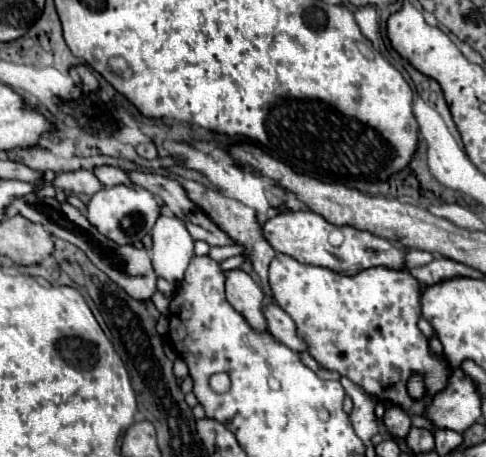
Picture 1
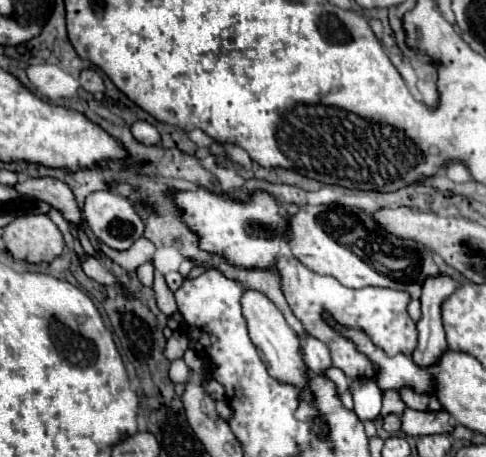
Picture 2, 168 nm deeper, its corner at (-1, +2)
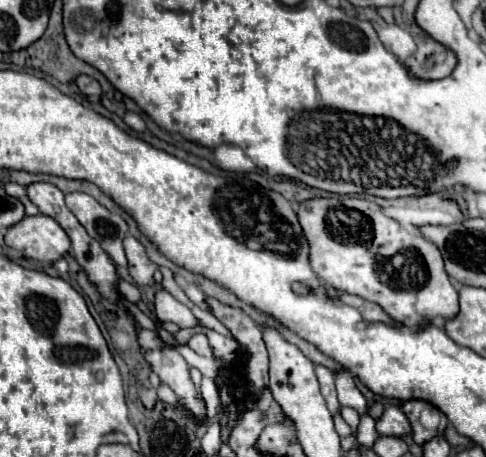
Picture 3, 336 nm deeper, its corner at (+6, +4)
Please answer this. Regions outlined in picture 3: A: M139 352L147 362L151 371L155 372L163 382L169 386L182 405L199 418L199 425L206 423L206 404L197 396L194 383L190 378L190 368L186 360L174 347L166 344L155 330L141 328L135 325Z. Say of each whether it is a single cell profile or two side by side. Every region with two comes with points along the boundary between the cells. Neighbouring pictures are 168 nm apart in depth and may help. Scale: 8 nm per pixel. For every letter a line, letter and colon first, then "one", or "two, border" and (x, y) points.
A: one

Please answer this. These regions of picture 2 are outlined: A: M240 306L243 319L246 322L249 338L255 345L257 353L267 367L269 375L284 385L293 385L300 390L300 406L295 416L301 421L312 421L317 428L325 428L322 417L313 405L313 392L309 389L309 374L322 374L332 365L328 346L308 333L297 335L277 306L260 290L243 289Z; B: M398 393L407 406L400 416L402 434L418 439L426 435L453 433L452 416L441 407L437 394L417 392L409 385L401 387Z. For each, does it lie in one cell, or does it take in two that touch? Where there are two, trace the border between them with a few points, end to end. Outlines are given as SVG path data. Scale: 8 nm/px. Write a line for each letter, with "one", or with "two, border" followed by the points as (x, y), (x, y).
A: two, border (299, 336), (299, 352), (311, 373)
B: two, border (406, 408), (410, 407), (421, 410), (441, 409)

